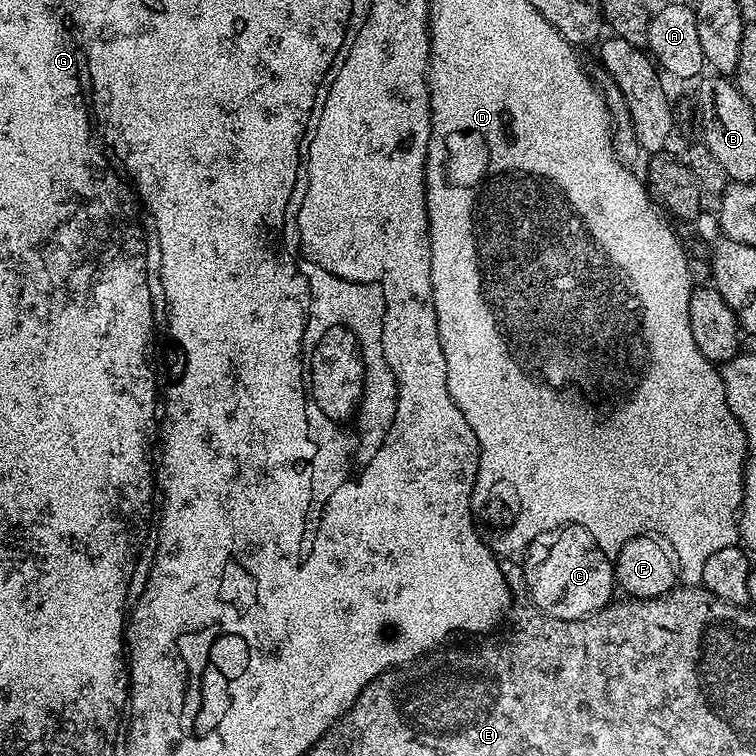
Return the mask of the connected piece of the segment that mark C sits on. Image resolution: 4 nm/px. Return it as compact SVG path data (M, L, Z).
M567 524L548 531L521 551L525 563L549 562L548 566L534 566L525 572L528 592L536 596L540 603L539 611L543 615L552 616L556 620L584 620L607 608L613 599L612 588L614 590L617 587L613 565L619 552L605 550L590 530L577 524Z

